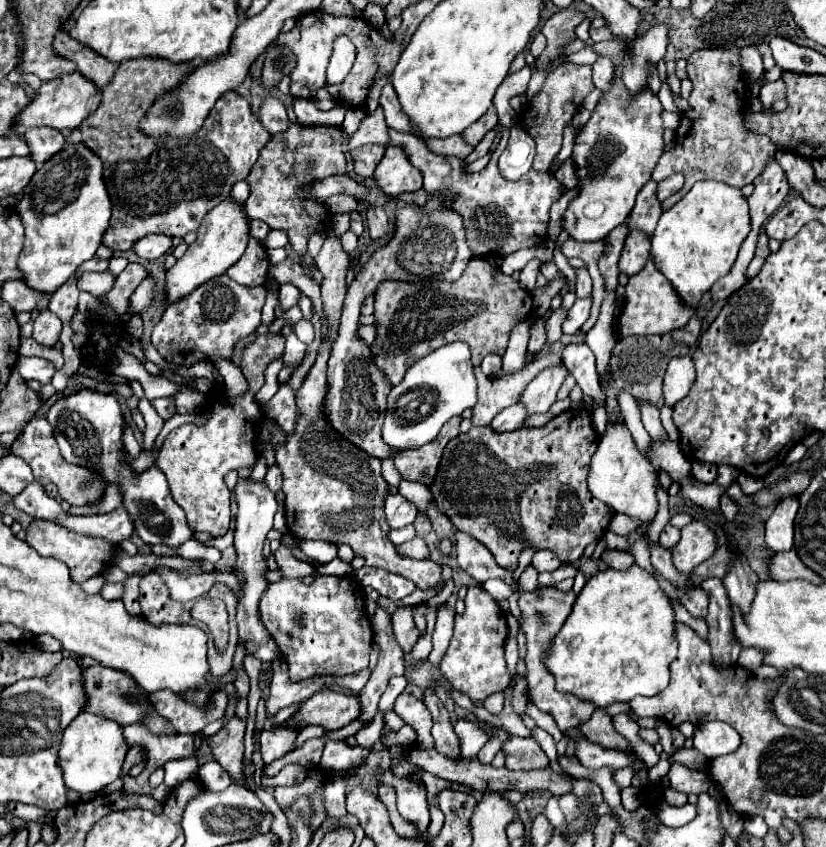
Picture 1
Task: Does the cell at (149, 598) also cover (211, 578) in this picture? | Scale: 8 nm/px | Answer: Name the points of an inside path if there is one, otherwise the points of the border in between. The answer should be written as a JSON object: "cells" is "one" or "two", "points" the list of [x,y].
{"cells":"two","points":[[154,571],[165,582],[165,585],[168,587],[170,596],[172,597],[173,601],[179,603],[188,603],[191,601],[195,601]]}

